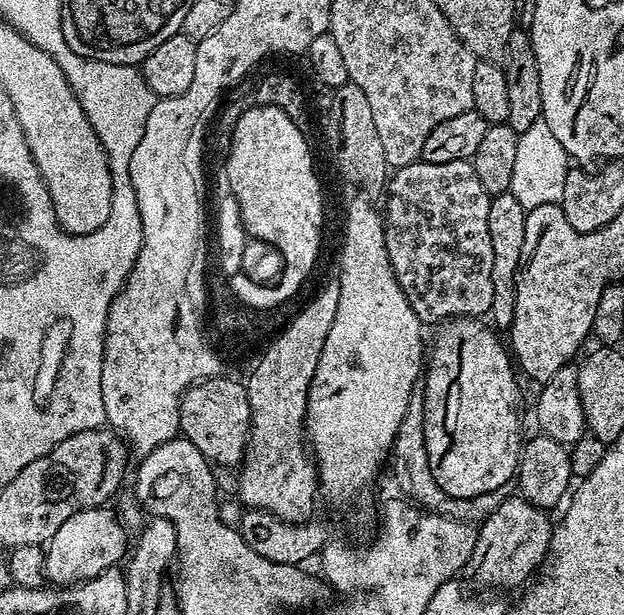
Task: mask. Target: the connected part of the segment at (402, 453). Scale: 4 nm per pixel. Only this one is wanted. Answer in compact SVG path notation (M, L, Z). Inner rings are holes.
M422 379L416 382L414 388L411 389L406 414L399 425L399 431L390 452L390 471L391 467L394 473L394 481L399 489L397 492L409 502L413 502L427 511L432 511L436 515L448 516L451 519L473 525L483 523L490 513L494 513L498 506L502 505L504 500L515 494L517 488L515 478L513 478L490 493L478 494L476 497L458 498L451 497L438 485L437 481L434 480L433 473L430 472L429 458L426 454L425 383Z

